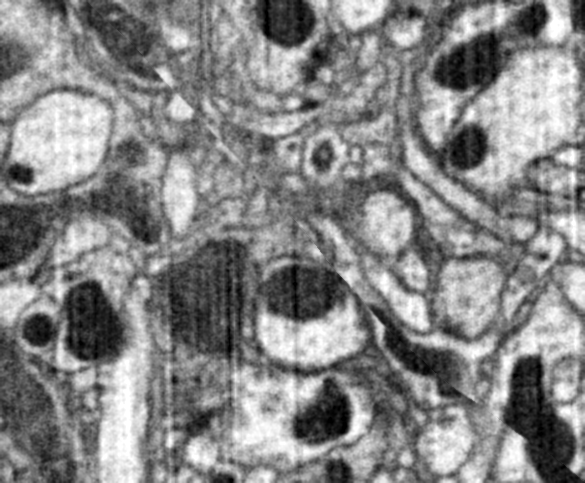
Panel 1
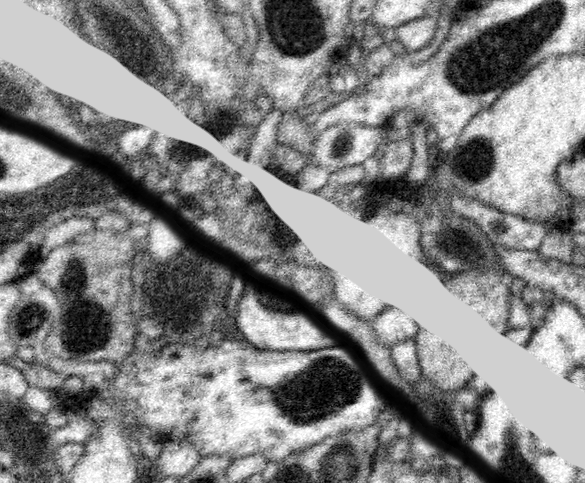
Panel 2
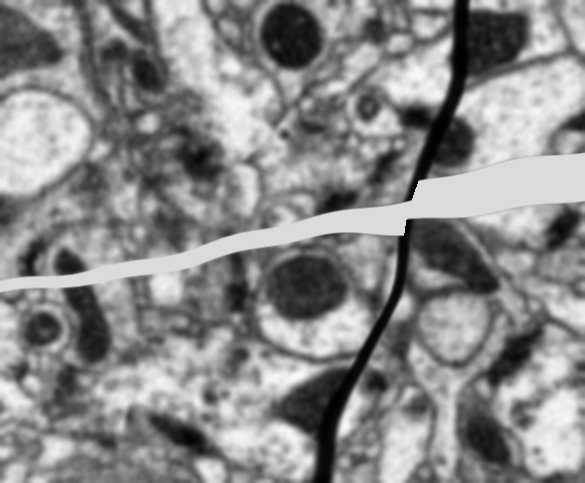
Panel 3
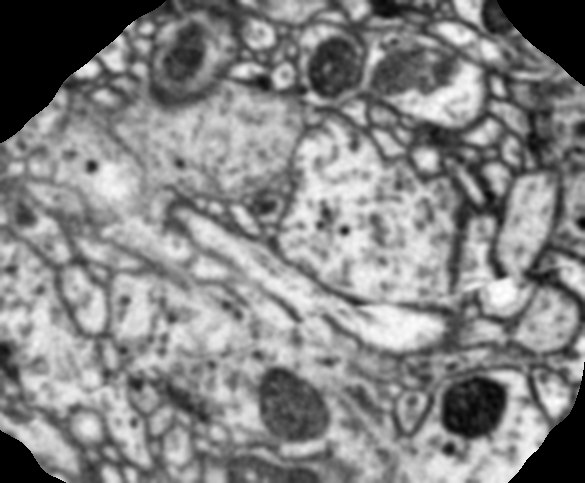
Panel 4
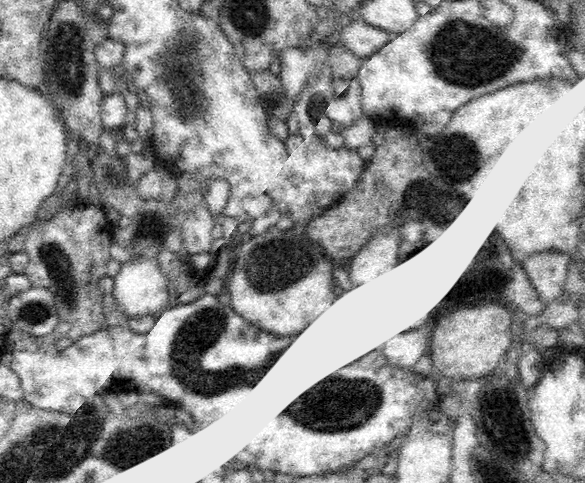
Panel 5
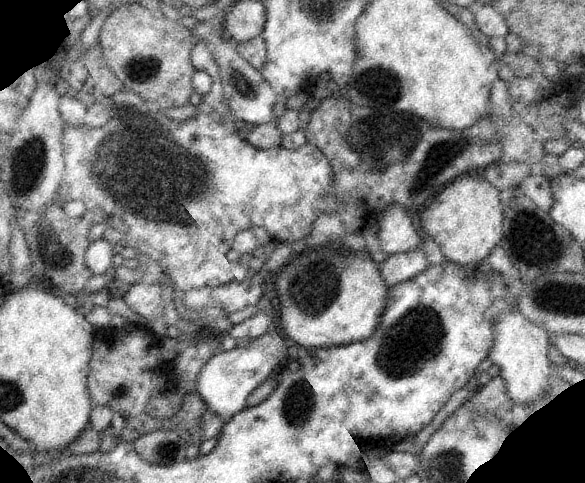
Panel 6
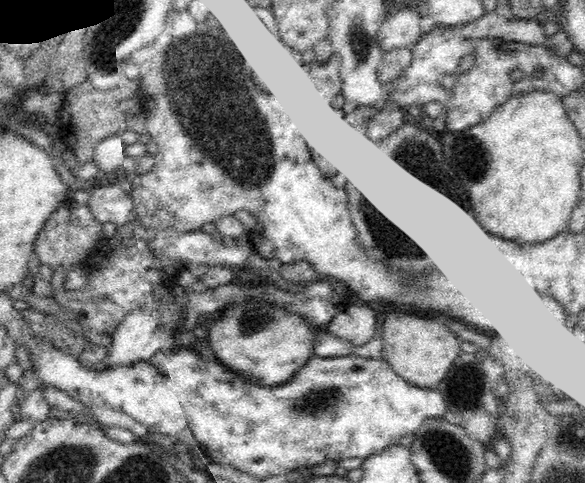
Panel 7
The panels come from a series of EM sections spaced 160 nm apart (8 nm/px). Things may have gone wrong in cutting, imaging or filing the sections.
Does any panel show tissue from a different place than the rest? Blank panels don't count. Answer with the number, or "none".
4

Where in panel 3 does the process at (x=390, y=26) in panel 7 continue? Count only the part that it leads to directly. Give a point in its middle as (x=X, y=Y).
(x=422, y=26)

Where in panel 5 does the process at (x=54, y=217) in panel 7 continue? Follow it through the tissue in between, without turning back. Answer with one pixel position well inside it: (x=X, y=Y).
(x=68, y=249)

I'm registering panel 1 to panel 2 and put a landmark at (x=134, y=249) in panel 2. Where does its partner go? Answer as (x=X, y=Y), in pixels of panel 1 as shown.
(x=141, y=264)

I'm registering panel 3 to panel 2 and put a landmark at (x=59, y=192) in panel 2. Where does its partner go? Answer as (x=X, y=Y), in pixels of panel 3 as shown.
(x=54, y=188)

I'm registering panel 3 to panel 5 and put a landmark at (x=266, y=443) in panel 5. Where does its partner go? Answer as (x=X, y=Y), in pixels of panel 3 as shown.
(x=281, y=452)

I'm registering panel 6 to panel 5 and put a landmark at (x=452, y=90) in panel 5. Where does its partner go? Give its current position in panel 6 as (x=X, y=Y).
(x=333, y=33)

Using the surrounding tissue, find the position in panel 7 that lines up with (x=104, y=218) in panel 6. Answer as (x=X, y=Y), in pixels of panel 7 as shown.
(x=146, y=95)

